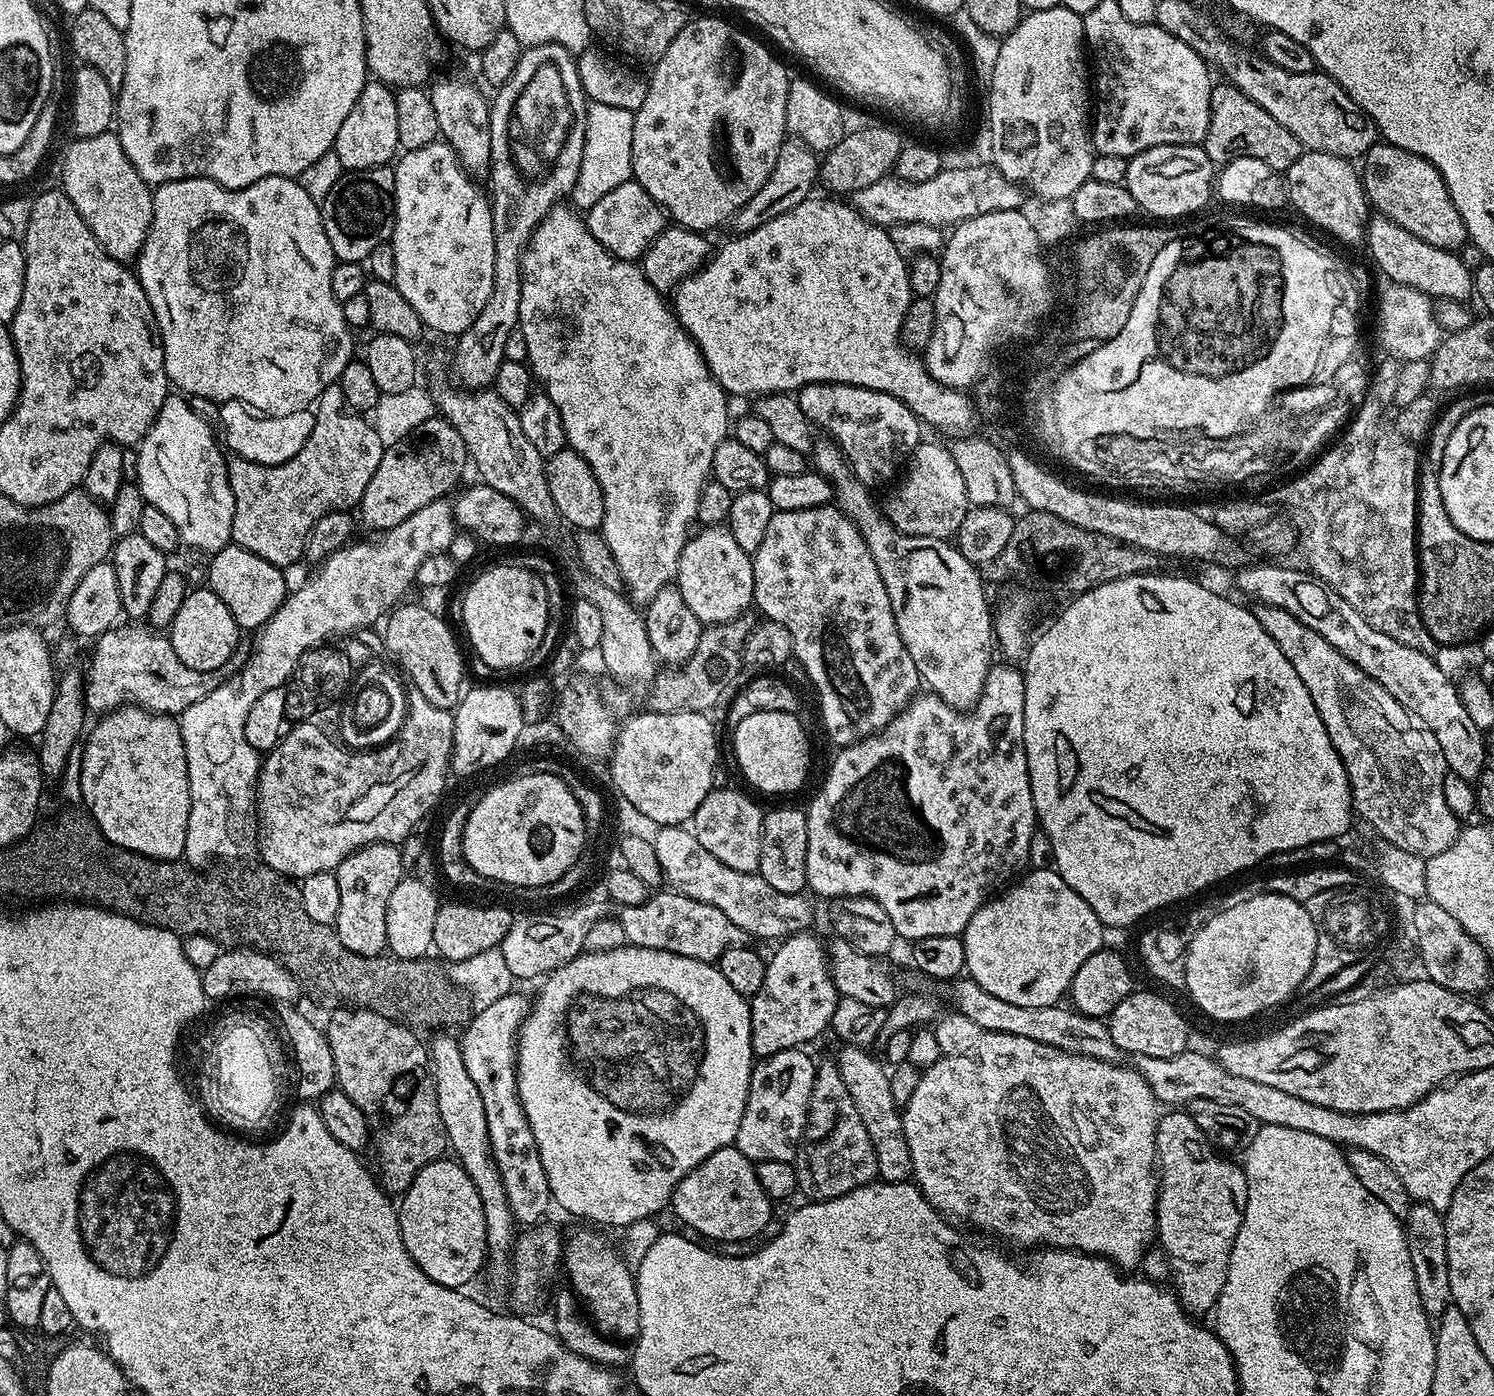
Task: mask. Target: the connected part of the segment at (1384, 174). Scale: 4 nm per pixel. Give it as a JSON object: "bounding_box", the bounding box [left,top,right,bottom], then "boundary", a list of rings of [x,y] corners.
{"bounding_box":[1362,142,1468,250],"boundary":[[[1387,142],[1371,144],[1362,157],[1362,179],[1368,203],[1385,220],[1402,226],[1414,238],[1428,242],[1430,246],[1460,250],[1468,240],[1468,231],[1458,214],[1458,206],[1446,190],[1442,174],[1429,160],[1418,154],[1410,154]]]}

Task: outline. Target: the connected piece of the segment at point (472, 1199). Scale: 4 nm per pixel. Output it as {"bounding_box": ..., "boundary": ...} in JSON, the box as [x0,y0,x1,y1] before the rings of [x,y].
{"bounding_box":[398,1158,489,1289],"boundary":[[[452,1158],[430,1162],[421,1170],[398,1204],[402,1242],[414,1262],[434,1282],[463,1289],[480,1272],[489,1255],[482,1198],[466,1170]]]}

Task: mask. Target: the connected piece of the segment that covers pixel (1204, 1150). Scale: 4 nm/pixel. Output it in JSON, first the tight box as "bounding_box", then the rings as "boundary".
{"bounding_box":[1156,1110,1248,1318],"boundary":[[[1172,1110],[1169,1114],[1161,1115],[1160,1125],[1156,1131],[1156,1163],[1158,1165],[1158,1191],[1156,1194],[1156,1235],[1158,1237],[1159,1247],[1163,1248],[1168,1256],[1169,1266],[1171,1268],[1171,1279],[1176,1282],[1174,1291],[1180,1305],[1184,1307],[1185,1312],[1193,1318],[1204,1318],[1204,1316],[1213,1311],[1218,1302],[1218,1298],[1222,1294],[1222,1286],[1226,1286],[1226,1274],[1230,1266],[1230,1254],[1232,1253],[1232,1243],[1238,1234],[1238,1230],[1242,1226],[1242,1218],[1246,1210],[1246,1198],[1248,1197],[1248,1183],[1244,1177],[1243,1167],[1239,1163],[1236,1164],[1232,1160],[1227,1160],[1224,1156],[1219,1156],[1212,1149],[1213,1141],[1210,1139],[1209,1133],[1204,1132],[1193,1120],[1189,1118],[1183,1111]]]}

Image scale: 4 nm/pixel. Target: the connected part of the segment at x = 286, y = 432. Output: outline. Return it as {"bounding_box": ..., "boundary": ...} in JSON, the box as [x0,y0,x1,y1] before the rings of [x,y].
{"bounding_box":[219,400,314,464],"boundary":[[[225,400],[219,408],[220,428],[224,431],[224,440],[232,451],[231,455],[255,464],[281,464],[294,458],[314,430],[314,415],[307,408],[281,416],[257,414],[241,400]]]}

